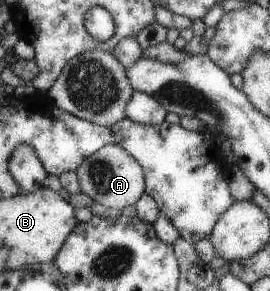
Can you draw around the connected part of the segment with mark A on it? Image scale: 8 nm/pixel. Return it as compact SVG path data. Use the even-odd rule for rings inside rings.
M104 145L94 154L88 155L74 172L80 185L79 192L86 194L94 203L109 209L120 211L129 207L145 192L146 184L141 164L120 145Z

